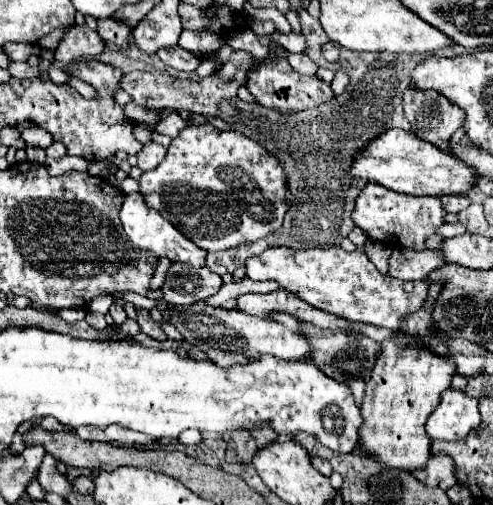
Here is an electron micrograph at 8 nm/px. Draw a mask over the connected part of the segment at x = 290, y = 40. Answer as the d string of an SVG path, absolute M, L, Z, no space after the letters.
M275 29L271 35L261 37L259 41L264 46L269 45L271 41L275 41L291 53L302 53L306 46L305 36L295 34L293 32L290 34L283 34L277 29Z

